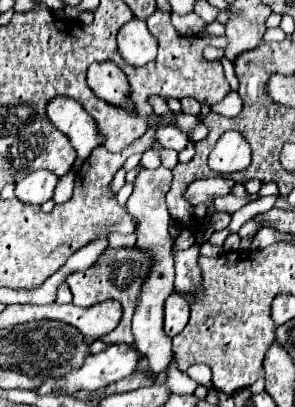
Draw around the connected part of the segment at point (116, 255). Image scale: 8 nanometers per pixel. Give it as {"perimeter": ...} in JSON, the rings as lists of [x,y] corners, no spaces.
{"perimeter":[[[107,246],[107,250],[101,254],[97,264],[93,264],[93,268],[81,274],[75,272],[71,278],[67,278],[67,284],[73,292],[75,306],[93,306],[105,300],[117,300],[123,306],[123,316],[121,316],[119,326],[101,340],[111,342],[111,344],[133,344],[131,316],[133,316],[133,304],[137,302],[137,288],[141,288],[141,276],[145,276],[145,268],[149,268],[149,260],[145,260],[145,256],[141,256],[141,252],[137,252],[135,246],[127,250]]]}

